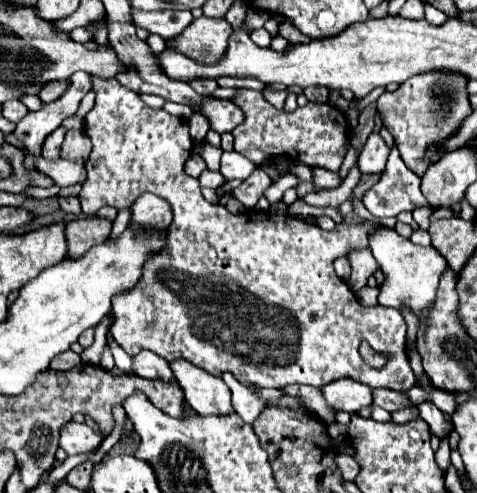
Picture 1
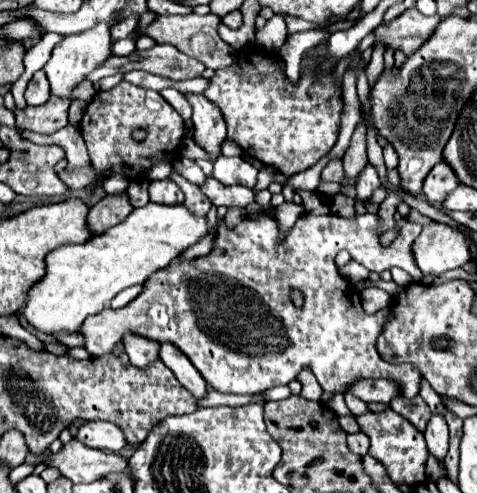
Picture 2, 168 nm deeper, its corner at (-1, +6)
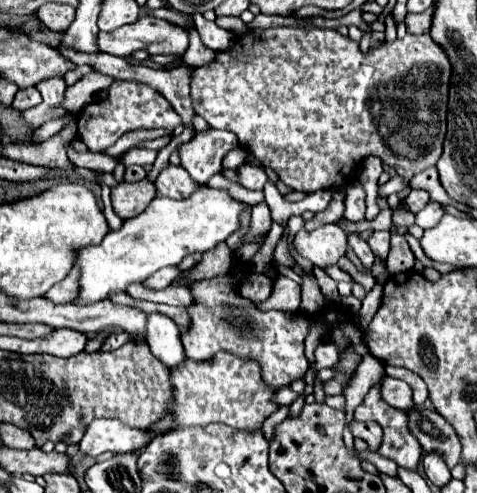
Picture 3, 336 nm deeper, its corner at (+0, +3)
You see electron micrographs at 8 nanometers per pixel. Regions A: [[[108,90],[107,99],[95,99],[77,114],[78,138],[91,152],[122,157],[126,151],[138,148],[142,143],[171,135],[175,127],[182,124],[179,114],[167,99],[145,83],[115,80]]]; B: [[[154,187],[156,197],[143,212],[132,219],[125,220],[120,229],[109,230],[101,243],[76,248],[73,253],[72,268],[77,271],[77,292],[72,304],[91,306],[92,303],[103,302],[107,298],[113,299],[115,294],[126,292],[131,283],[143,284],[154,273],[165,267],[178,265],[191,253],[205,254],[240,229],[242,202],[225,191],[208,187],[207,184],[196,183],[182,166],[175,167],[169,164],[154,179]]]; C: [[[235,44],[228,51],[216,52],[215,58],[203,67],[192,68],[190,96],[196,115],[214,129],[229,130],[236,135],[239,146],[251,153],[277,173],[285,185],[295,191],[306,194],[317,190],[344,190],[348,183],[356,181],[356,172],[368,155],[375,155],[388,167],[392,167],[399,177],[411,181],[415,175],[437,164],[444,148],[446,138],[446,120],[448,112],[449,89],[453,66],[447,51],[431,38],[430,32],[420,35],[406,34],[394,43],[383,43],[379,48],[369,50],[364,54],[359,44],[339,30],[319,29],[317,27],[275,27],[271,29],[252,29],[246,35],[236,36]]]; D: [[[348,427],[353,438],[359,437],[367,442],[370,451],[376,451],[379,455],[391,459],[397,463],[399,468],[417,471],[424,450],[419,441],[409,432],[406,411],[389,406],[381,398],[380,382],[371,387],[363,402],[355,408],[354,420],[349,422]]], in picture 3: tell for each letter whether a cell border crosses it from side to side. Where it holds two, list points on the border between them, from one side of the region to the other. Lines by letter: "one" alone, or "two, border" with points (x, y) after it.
A: two, border (170, 132), (165, 128), (129, 130), (104, 152)
B: two, border (203, 185), (185, 198), (156, 197)
C: one
D: two, border (354, 420), (373, 420), (380, 427), (381, 440), (376, 450)

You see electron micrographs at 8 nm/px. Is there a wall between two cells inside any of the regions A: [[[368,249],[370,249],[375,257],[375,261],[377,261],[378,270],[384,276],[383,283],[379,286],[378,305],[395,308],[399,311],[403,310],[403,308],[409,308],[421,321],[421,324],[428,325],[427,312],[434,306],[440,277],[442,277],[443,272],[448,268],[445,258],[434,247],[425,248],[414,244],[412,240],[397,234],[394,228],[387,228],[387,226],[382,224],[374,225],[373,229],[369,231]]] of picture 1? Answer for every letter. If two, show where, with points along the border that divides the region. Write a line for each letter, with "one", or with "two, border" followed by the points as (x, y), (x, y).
A: one

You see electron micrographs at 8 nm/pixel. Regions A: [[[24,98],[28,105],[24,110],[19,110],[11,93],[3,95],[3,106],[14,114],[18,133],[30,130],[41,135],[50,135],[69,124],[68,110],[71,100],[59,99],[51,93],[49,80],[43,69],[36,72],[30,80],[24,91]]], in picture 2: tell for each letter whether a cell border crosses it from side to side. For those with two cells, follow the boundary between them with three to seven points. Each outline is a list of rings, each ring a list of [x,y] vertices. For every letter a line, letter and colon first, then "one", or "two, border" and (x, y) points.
A: two, border (51, 93), (43, 103), (27, 106)

